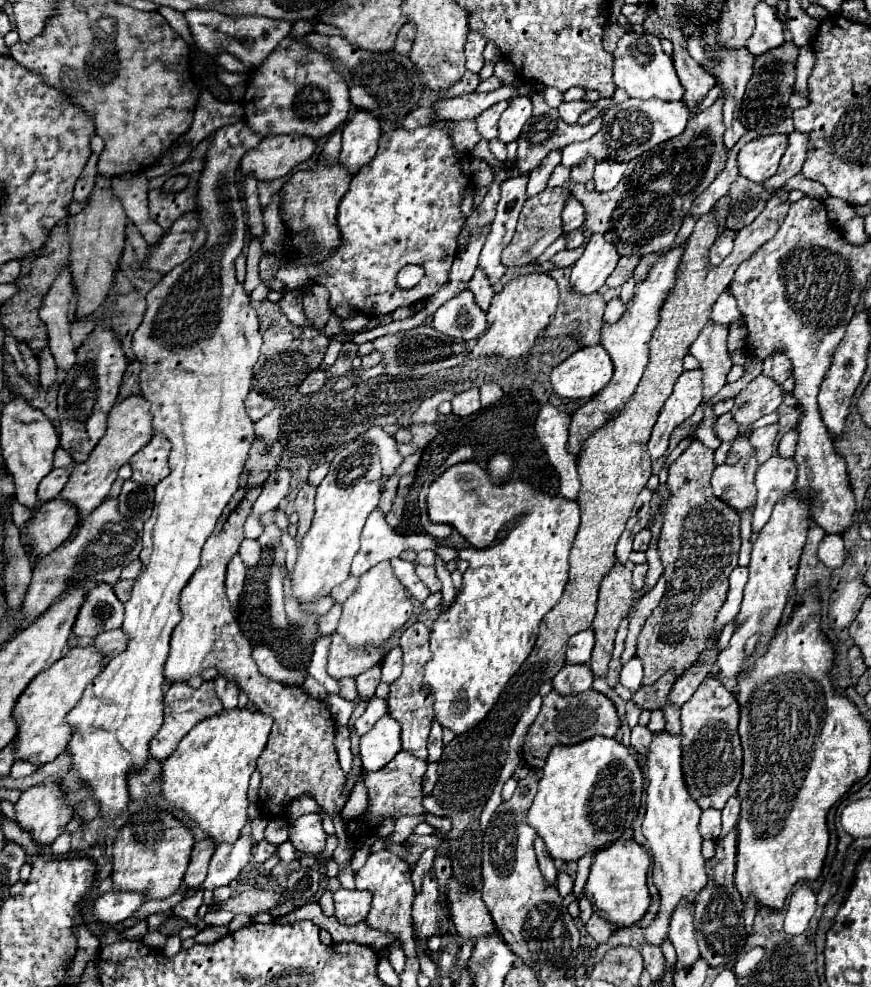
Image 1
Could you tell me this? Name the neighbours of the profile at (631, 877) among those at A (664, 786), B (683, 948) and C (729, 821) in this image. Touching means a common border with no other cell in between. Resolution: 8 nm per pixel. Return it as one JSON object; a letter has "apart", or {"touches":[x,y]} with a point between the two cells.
{"A":{"touches":[649,853]},"B":"apart","C":"apart"}

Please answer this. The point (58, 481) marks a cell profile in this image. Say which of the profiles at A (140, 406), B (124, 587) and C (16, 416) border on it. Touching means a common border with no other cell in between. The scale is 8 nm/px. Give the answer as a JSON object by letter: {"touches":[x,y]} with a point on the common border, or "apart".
{"A":{"touches":[65,483]},"B":"apart","C":{"touches":[38,486]}}

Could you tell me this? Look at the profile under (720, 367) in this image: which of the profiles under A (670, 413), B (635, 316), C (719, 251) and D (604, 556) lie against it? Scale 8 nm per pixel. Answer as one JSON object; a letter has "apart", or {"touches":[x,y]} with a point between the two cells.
{"A":{"touches":[702,384]},"B":"apart","C":"apart","D":{"touches":[697,335]}}

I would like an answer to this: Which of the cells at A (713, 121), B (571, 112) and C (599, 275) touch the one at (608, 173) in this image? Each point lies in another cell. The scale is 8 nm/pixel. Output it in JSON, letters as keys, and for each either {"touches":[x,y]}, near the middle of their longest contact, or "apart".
{"A":{"touches":[616,184]},"B":"apart","C":"apart"}

